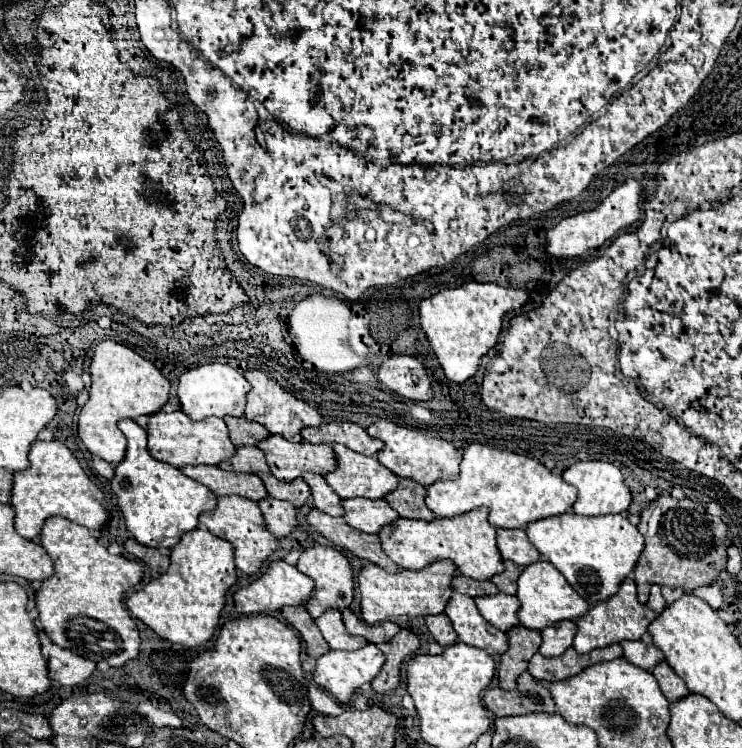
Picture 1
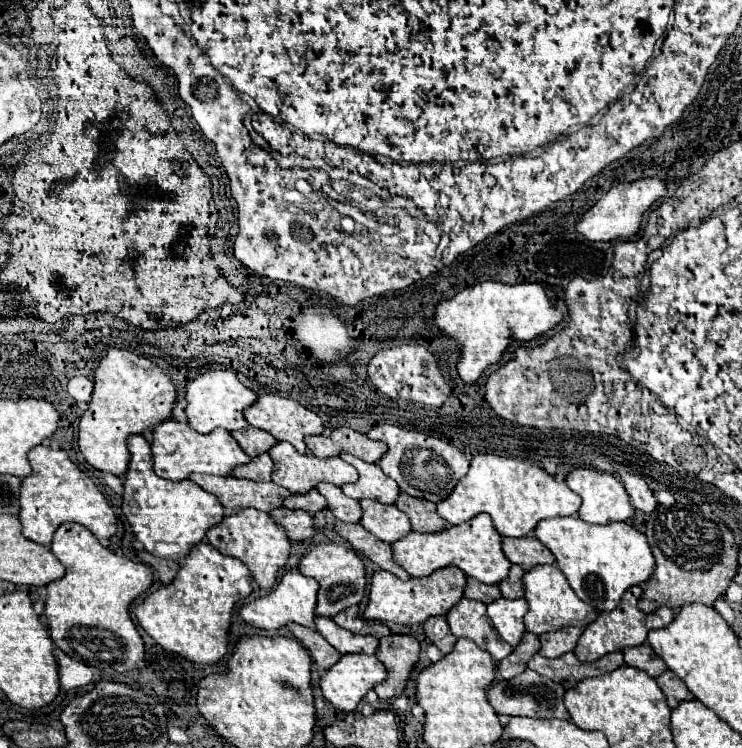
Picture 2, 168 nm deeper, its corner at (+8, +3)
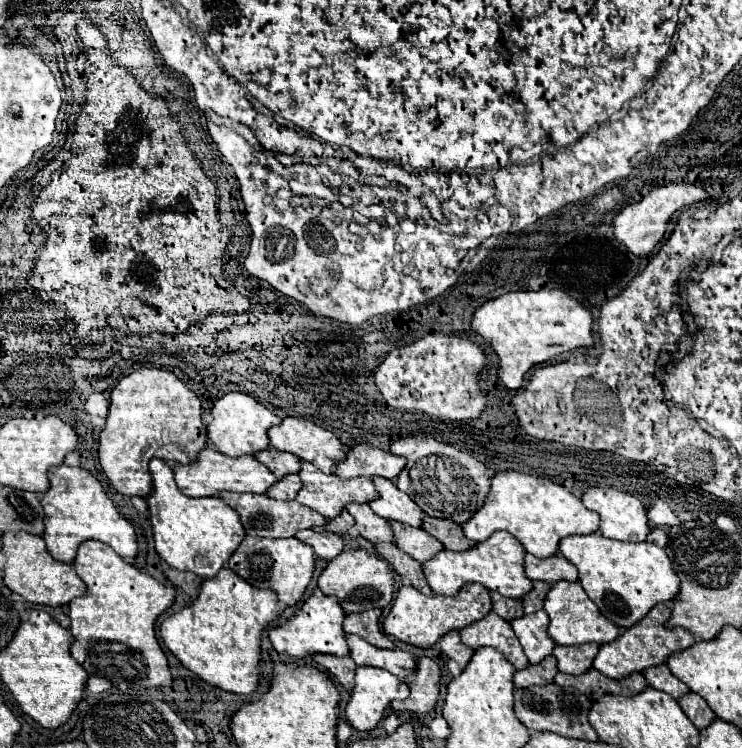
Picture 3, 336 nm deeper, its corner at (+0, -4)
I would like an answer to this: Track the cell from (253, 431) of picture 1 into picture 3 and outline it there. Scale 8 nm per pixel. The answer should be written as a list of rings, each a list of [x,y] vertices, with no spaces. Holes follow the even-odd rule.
[[[268,448],[264,452],[258,452],[256,458],[280,480],[282,476],[288,474],[298,474],[300,472],[300,464],[302,460],[298,460],[298,456],[292,456],[290,452],[280,452],[276,448]]]

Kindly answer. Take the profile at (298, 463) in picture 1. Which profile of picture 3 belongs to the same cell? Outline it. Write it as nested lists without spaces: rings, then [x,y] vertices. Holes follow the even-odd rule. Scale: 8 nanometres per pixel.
[[[302,462],[300,478],[304,488],[298,492],[298,502],[320,512],[326,518],[338,516],[352,502],[370,502],[378,498],[370,478],[344,480],[336,474],[324,474],[308,462]]]

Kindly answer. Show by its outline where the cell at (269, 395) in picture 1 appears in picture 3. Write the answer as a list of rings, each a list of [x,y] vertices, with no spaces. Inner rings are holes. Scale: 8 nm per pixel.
[[[284,418],[280,426],[270,428],[268,436],[270,446],[314,464],[324,474],[334,474],[336,464],[346,460],[344,444],[332,432],[304,418]]]

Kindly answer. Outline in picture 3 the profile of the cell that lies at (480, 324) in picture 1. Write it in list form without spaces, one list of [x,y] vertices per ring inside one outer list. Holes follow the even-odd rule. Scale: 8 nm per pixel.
[[[526,290],[510,292],[500,298],[494,298],[480,306],[472,320],[474,332],[478,332],[500,358],[498,378],[500,384],[518,390],[522,386],[524,374],[536,366],[544,364],[564,352],[576,348],[592,348],[592,312],[562,290]]]

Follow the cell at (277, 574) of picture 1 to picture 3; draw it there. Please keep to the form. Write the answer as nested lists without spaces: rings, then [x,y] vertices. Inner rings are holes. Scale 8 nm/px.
[[[312,594],[306,598],[302,608],[288,622],[270,628],[268,636],[278,654],[288,654],[290,658],[306,658],[314,654],[332,654],[332,656],[348,656],[350,648],[346,644],[346,634],[342,630],[342,608],[334,596]]]

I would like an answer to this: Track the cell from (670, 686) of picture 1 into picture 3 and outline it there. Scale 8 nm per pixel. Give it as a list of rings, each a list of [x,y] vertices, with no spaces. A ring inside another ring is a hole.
[[[694,692],[682,696],[682,698],[678,700],[678,704],[680,704],[680,708],[686,712],[686,716],[692,720],[692,724],[694,724],[696,728],[700,728],[700,730],[702,730],[702,728],[708,728],[708,726],[716,720],[716,714],[710,710],[710,706],[706,704],[706,700],[704,700],[702,696],[694,694]]]

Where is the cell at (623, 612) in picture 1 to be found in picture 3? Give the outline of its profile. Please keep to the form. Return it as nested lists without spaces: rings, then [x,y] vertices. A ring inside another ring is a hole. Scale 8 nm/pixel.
[[[658,604],[636,626],[632,626],[628,630],[622,630],[622,634],[614,642],[602,644],[598,656],[594,658],[594,668],[598,672],[614,678],[614,680],[622,680],[622,678],[630,676],[630,672],[644,672],[646,668],[660,666],[672,654],[690,648],[696,642],[696,638],[690,636],[690,632],[686,632],[684,628],[666,630],[666,622],[670,618],[670,612],[672,612],[672,606],[670,604]]]

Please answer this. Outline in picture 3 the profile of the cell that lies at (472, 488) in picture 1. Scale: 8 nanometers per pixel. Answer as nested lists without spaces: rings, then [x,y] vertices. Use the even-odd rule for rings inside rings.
[[[498,472],[492,478],[492,492],[482,506],[466,524],[462,524],[464,534],[482,542],[498,530],[506,530],[516,536],[526,552],[536,558],[550,558],[558,554],[558,544],[562,538],[572,534],[594,534],[598,532],[600,516],[588,510],[580,498],[560,484],[554,484],[550,478],[520,474],[520,472]]]

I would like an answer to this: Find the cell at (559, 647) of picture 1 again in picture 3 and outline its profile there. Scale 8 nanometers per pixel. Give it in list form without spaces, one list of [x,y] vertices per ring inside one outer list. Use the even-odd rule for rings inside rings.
[[[598,644],[584,646],[556,646],[554,656],[558,660],[558,670],[566,674],[582,674],[592,668],[592,660],[598,654]]]

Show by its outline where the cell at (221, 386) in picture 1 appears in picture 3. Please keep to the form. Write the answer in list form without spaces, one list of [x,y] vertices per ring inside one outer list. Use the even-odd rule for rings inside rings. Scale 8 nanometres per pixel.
[[[230,392],[214,402],[212,406],[212,422],[208,424],[208,438],[210,442],[226,456],[238,458],[238,456],[256,456],[258,452],[266,450],[270,446],[268,440],[268,428],[280,424],[280,418],[272,414],[266,406],[256,402],[252,396],[242,392]]]

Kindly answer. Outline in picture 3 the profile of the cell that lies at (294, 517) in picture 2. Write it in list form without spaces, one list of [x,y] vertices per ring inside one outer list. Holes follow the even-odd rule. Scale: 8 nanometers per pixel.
[[[300,530],[296,538],[314,548],[316,556],[330,562],[332,558],[340,556],[344,550],[344,538],[332,532],[314,532],[314,530]]]

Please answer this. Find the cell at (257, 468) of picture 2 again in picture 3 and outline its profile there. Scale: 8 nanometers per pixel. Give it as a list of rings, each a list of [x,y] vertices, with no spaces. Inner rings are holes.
[[[290,474],[286,478],[282,478],[280,482],[276,482],[268,492],[266,496],[270,498],[276,498],[276,500],[296,500],[296,494],[300,492],[302,488],[302,480],[298,474]]]

